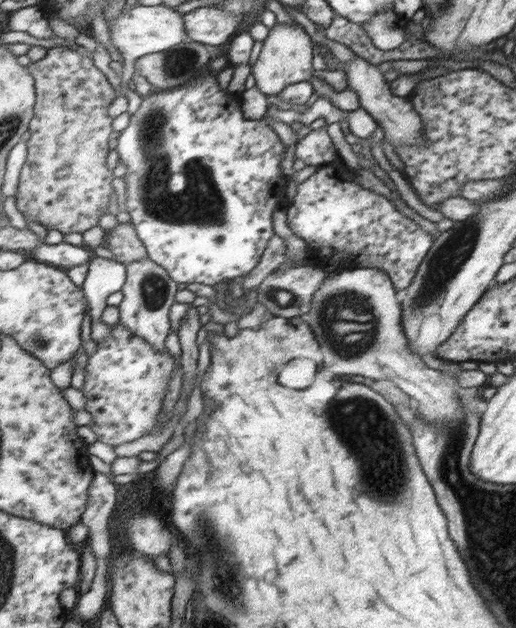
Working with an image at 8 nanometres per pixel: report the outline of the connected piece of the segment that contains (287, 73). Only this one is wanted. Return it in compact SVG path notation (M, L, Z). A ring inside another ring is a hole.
M275 22L268 28L267 37L262 41L256 61L250 67L254 86L263 95L277 95L286 86L300 81L308 81L311 75L311 39L299 24L287 25Z

